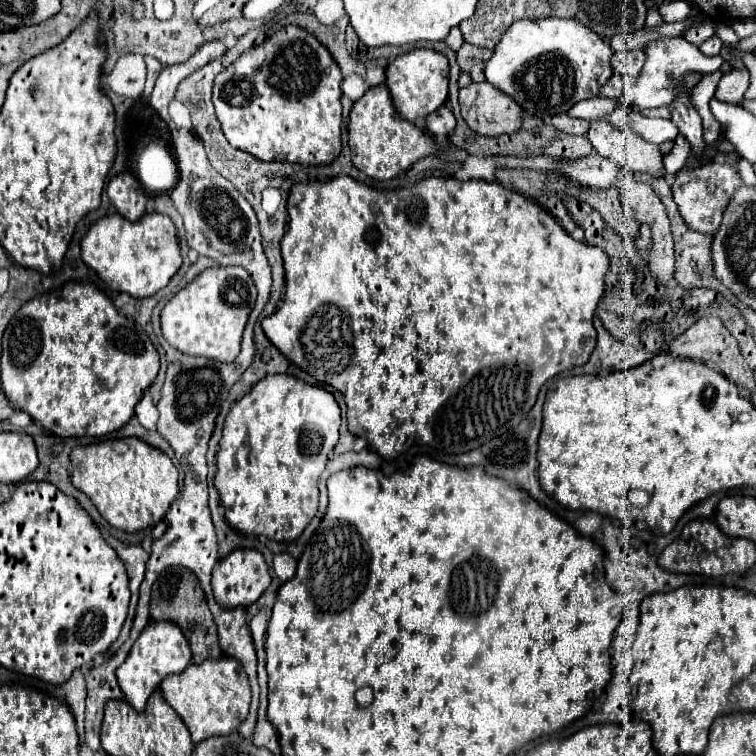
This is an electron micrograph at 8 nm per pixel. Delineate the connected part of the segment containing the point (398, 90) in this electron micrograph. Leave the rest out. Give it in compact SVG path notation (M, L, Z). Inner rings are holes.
M412 49L396 57L386 69L386 87L392 93L392 103L396 111L406 121L414 123L416 119L422 119L442 107L448 97L448 71L450 67L446 57L432 49Z

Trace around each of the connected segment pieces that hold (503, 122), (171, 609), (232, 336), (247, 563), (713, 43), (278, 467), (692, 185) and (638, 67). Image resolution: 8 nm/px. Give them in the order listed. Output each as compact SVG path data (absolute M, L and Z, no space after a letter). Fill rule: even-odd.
M488 81L460 89L460 107L464 121L478 135L502 135L520 129L520 105Z
M170 567L156 579L156 583L152 587L152 599L150 599L150 617L154 621L172 621L182 629L182 633L186 635L190 649L192 649L192 663L202 663L206 659L222 657L216 625L214 625L210 609L206 605L206 595L204 595L198 579L188 569Z
M238 265L204 269L192 283L178 291L162 309L164 339L186 355L200 355L232 363L240 353L240 341L256 303L256 287L246 269Z
M236 549L224 559L218 561L212 573L212 591L218 601L218 605L226 609L236 609L236 607L248 607L260 599L260 595L268 589L270 585L270 573L268 565L262 557L260 551L256 549Z
M710 37L708 41L704 41L704 43L700 45L700 51L702 51L704 55L718 55L722 47L724 47L724 43L722 43L718 37Z
M266 375L262 381L258 381L250 393L246 393L240 401L236 401L226 417L224 423L224 431L222 431L222 439L220 439L220 451L216 455L216 477L214 477L214 485L218 489L220 495L220 503L226 509L226 521L240 533L252 533L252 535L266 535L268 539L274 541L294 541L296 537L302 535L302 531L306 529L306 525L312 521L312 517L318 511L318 479L326 467L328 461L328 453L334 449L336 441L338 441L338 427L340 427L340 407L334 399L332 393L328 393L322 387L314 387L308 385L302 379L296 379L292 375Z
M716 153L708 161L700 161L696 169L680 169L672 183L672 195L678 205L678 211L686 225L700 233L716 233L722 223L722 215L726 211L728 201L736 193L738 187L744 185L744 181L738 177L738 171L734 165L738 165L740 157L738 153Z
M642 49L614 51L614 57L610 61L612 61L612 67L618 75L636 77L642 71L642 63L646 63L646 53Z

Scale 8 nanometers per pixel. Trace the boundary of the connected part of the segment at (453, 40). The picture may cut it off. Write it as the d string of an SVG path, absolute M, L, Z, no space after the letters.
M454 27L454 29L448 33L448 37L446 37L446 41L444 41L444 43L446 43L452 51L458 51L458 49L462 47L462 43L464 43L460 29L458 29L458 27Z

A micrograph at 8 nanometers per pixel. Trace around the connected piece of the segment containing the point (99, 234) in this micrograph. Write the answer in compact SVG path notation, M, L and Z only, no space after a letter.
M118 213L106 215L90 227L80 249L84 263L92 267L106 285L138 299L152 297L166 287L182 265L176 227L172 219L162 213L146 213L138 221L126 221L126 217Z

